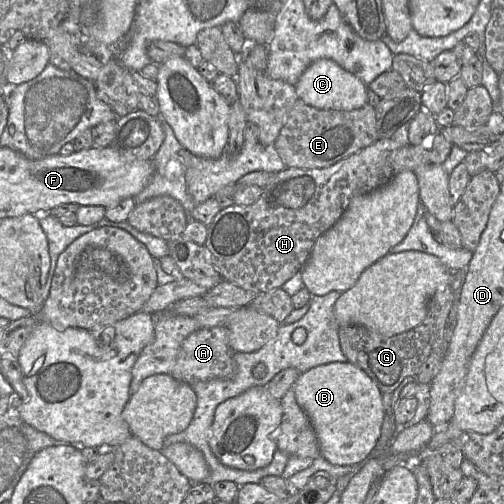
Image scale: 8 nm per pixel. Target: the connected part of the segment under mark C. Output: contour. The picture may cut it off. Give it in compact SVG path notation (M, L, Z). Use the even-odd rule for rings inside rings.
M319 59L310 64L294 86L298 98L317 109L350 111L368 103L368 86L330 59Z

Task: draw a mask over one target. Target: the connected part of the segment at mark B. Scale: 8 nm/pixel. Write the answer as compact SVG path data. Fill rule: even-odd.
M350 362L323 364L300 374L293 389L298 405L308 416L316 433L321 457L332 465L349 466L369 456L381 435L384 408L381 391L365 371Z

